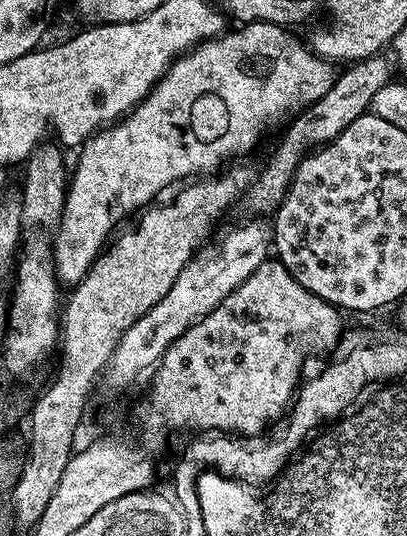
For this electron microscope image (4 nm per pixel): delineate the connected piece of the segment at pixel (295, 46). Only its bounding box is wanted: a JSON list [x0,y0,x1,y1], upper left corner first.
[50,21,334,286]

